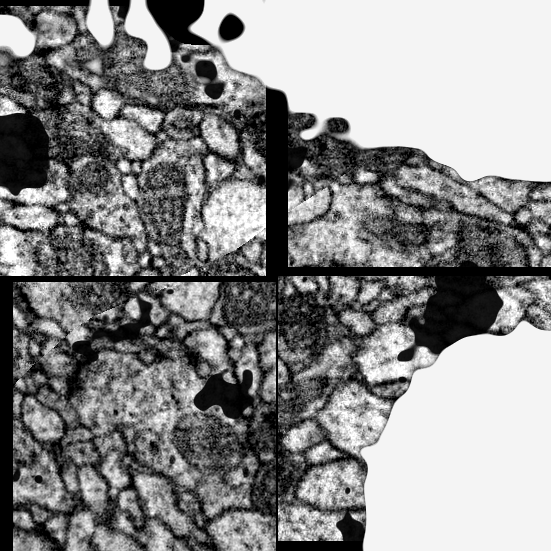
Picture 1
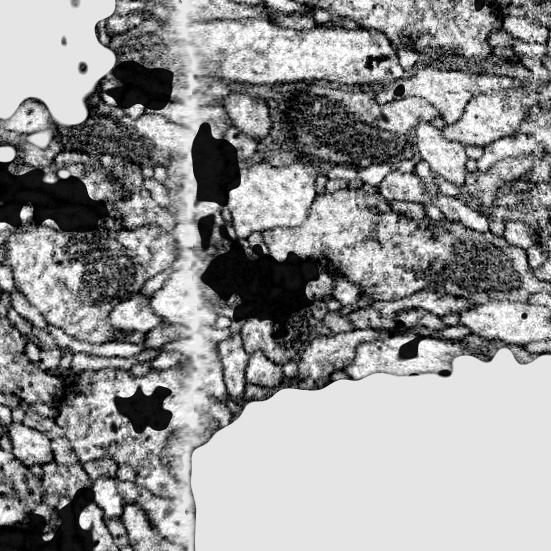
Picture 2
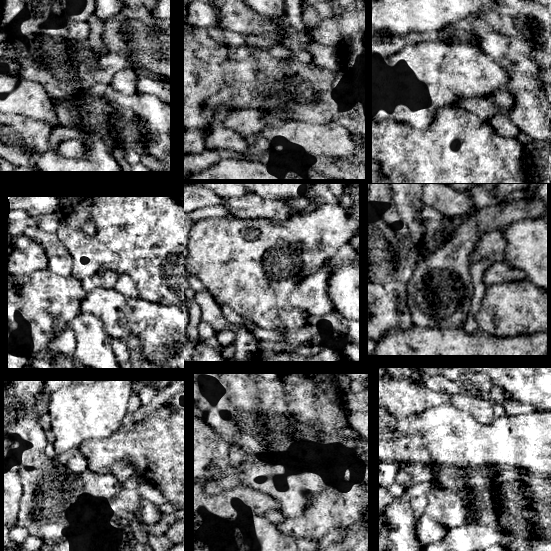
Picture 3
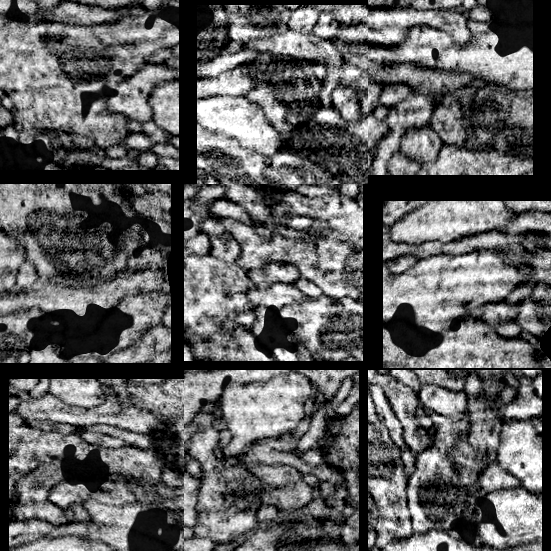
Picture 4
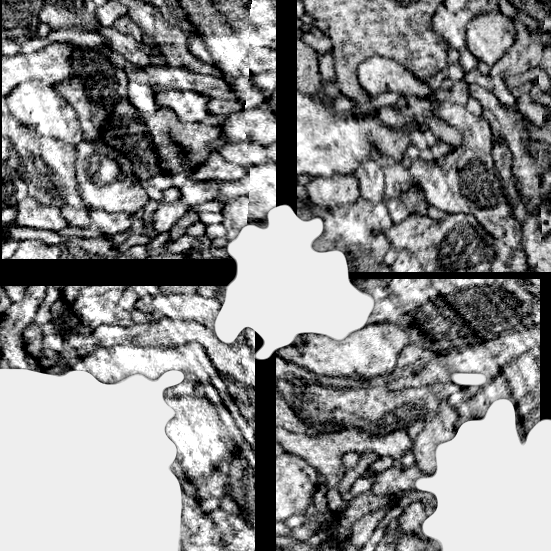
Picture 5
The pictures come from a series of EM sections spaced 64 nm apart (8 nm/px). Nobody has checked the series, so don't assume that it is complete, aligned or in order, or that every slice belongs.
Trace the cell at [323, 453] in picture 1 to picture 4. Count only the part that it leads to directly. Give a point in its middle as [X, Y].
[493, 478]

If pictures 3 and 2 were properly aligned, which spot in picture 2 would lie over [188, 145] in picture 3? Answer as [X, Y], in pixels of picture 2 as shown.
[374, 318]

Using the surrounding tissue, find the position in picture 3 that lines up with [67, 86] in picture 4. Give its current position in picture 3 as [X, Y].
[263, 282]

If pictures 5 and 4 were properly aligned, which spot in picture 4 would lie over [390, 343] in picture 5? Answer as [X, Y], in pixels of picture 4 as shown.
[15, 258]

